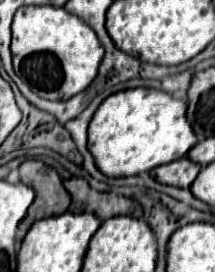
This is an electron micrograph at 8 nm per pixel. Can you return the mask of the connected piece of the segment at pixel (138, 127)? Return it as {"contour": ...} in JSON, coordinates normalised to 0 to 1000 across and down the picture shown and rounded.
{"contour":[[[642,320],[549,335],[493,357],[419,460],[419,555],[456,592],[456,621],[474,621],[474,636],[512,651],[605,651],[670,629],[707,629],[726,607],[772,607],[791,592],[847,585],[912,526],[921,504],[865,438],[865,371],[837,371],[744,327]]]}

